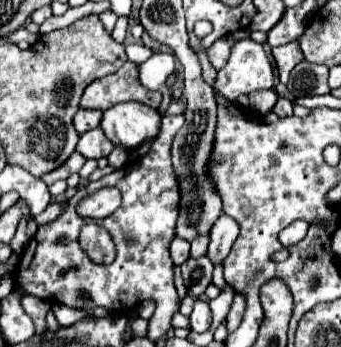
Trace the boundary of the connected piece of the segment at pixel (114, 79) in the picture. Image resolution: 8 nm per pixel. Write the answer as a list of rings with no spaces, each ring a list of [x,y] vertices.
[[[126,62],[112,76],[104,76],[96,80],[96,84],[90,84],[84,90],[80,106],[106,110],[118,102],[134,100],[134,102],[142,102],[152,108],[158,108],[162,102],[162,94],[144,88],[138,80],[138,74],[140,74],[140,66],[134,62]]]

